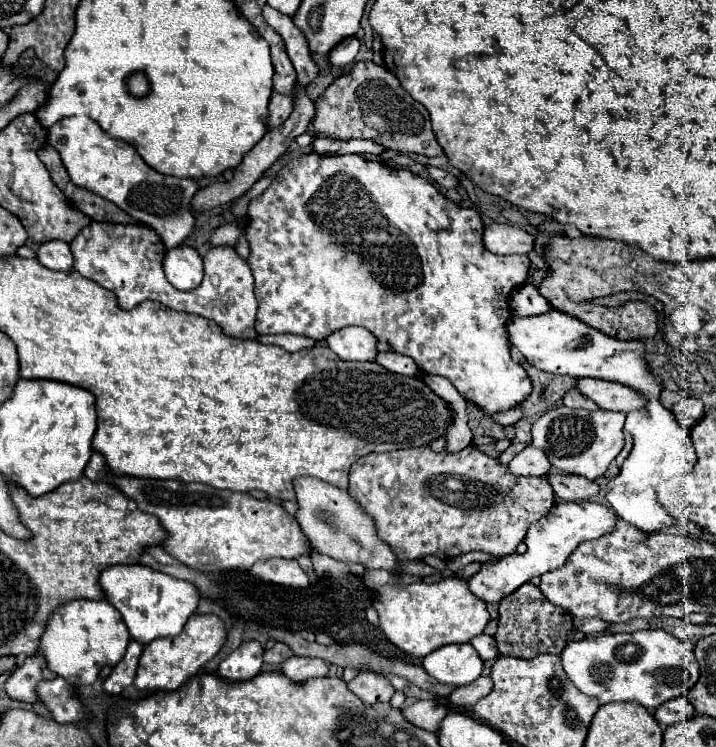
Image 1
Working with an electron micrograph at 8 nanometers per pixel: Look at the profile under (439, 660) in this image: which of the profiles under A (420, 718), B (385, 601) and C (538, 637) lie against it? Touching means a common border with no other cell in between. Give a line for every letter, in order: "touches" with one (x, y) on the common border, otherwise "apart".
A: apart
B: touches (444, 645)
C: apart

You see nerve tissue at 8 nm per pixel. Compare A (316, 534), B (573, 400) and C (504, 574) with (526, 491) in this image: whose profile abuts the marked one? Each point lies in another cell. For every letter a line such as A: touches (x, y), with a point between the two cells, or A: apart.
A: touches (375, 525)
B: apart
C: touches (537, 520)

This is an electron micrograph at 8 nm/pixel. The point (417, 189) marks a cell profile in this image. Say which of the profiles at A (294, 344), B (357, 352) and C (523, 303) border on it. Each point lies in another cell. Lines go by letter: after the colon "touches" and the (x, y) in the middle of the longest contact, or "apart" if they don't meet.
A: touches (291, 333)
B: touches (355, 325)
C: touches (511, 294)

